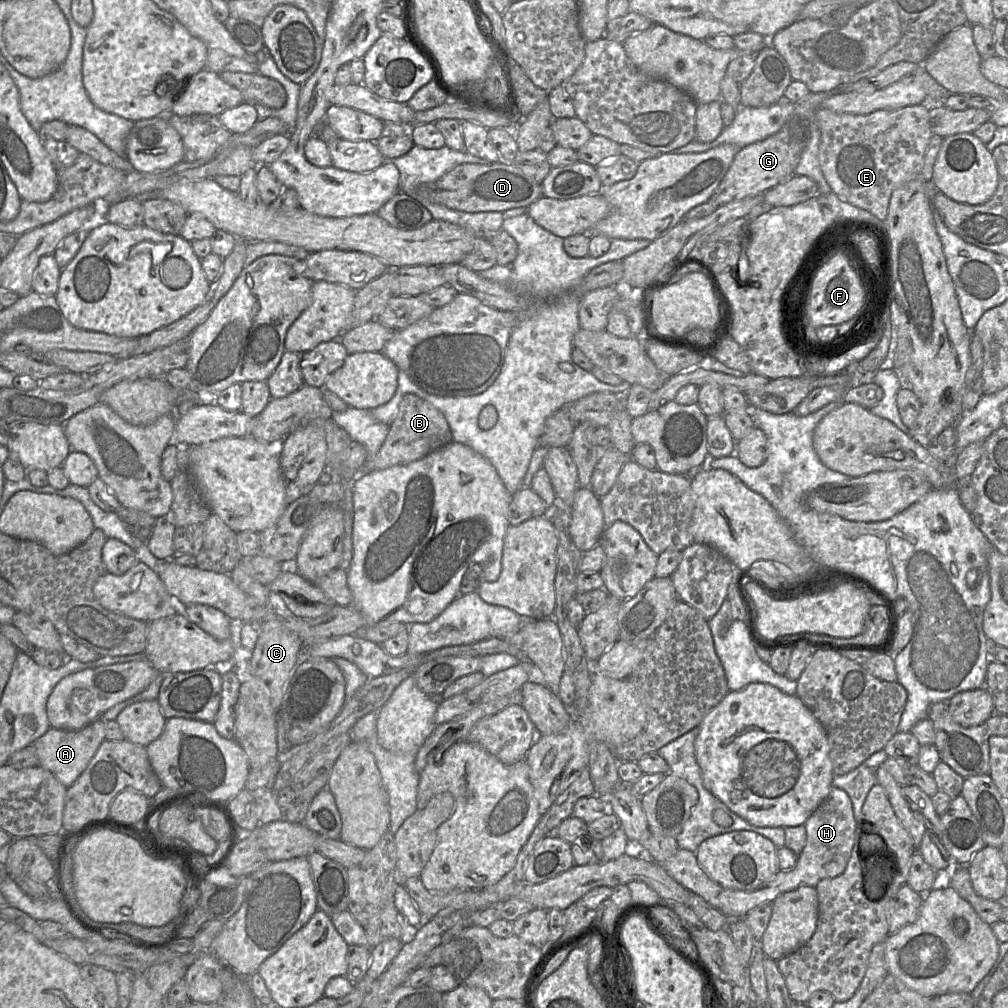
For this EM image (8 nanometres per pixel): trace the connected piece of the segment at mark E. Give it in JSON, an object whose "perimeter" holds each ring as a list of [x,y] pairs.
{"perimeter":[[[929,104],[881,109],[869,114],[835,112],[819,107],[815,120],[821,132],[818,161],[831,191],[843,201],[865,209],[885,221],[892,192],[907,182],[920,177],[924,157],[933,133],[929,125]]]}

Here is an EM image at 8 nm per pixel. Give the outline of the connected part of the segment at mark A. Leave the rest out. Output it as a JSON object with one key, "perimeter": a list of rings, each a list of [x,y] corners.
{"perimeter":[[[101,719],[80,730],[60,730],[50,727],[33,742],[38,757],[38,766],[51,772],[66,788],[70,787],[86,769],[105,737],[105,722]]]}

